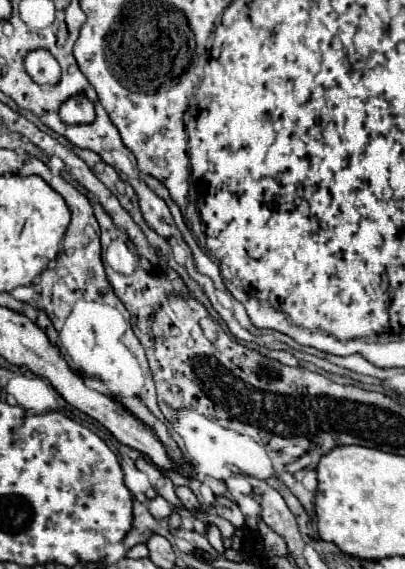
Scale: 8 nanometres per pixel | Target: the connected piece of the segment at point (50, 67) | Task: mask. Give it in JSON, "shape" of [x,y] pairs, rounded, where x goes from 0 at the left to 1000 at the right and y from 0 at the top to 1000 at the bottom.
{"shape":[[[89,86],[64,100],[64,125],[94,149],[138,149],[148,142],[143,107],[109,86]]]}

